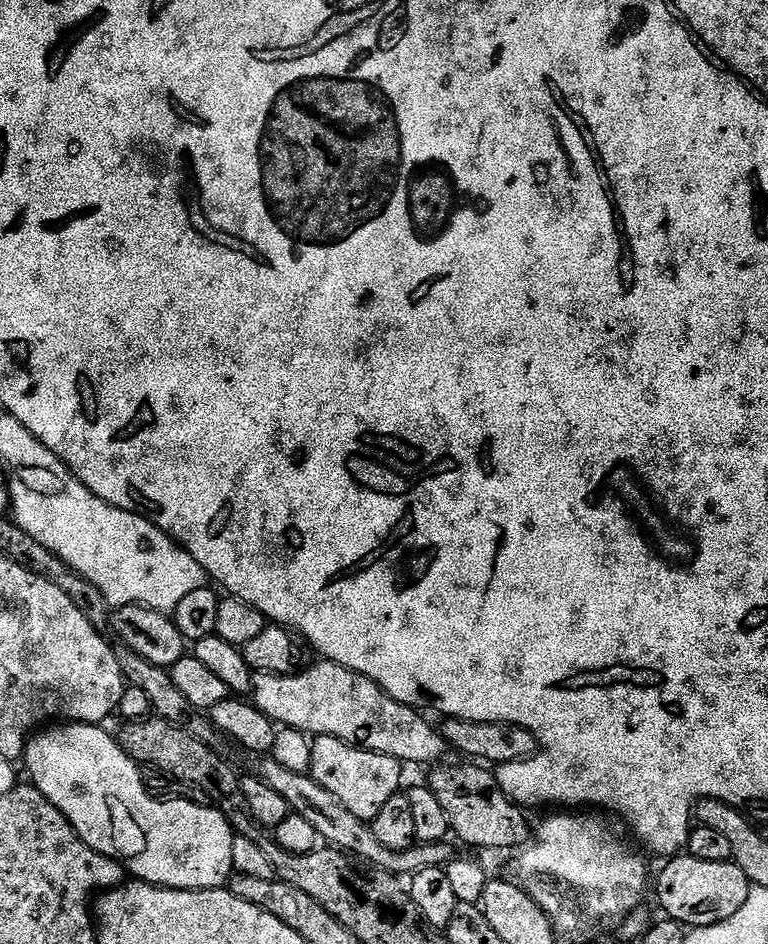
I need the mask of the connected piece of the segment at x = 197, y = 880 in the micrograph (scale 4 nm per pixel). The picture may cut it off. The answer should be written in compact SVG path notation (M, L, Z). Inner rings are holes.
M71 722L61 723L59 726L49 727L39 736L33 735L29 739L27 748L24 749L22 764L28 767L28 776L31 787L38 789L45 798L54 806L58 806L58 810L70 822L70 826L74 826L74 830L78 834L78 838L82 838L82 842L86 842L86 846L90 846L98 854L108 856L112 860L117 860L119 864L124 865L129 873L132 872L137 881L154 884L158 888L191 888L199 890L202 888L222 888L231 881L234 875L232 867L232 855L234 854L234 842L232 837L234 829L229 824L228 819L220 813L220 809L215 806L209 806L207 803L195 804L192 800L164 800L168 798L157 798L153 793L149 792L146 787L145 777L140 777L142 772L141 765L131 760L120 748L117 737L112 736L108 732L103 732L103 727L95 724L74 724Z

